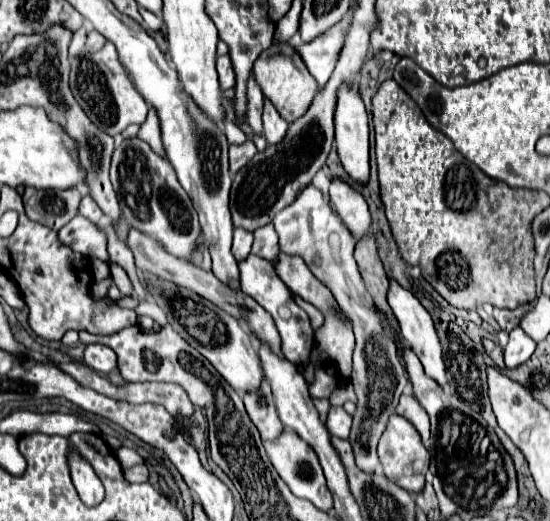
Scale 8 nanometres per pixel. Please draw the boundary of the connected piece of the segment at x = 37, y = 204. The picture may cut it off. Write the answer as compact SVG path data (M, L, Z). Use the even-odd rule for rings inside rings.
M25 188L23 204L25 212L31 220L49 226L51 230L59 230L65 226L79 208L81 194L77 188L67 190L37 190Z

